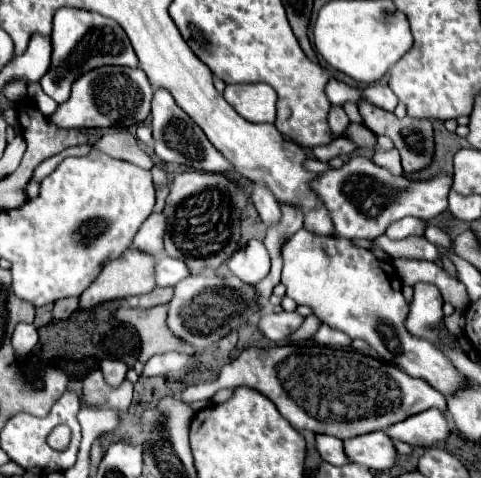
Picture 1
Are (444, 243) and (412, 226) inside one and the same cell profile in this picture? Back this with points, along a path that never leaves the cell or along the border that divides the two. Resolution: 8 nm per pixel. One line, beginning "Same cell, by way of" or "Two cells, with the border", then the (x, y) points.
Two cells, with the border (424, 237), (424, 231), (427, 224)

